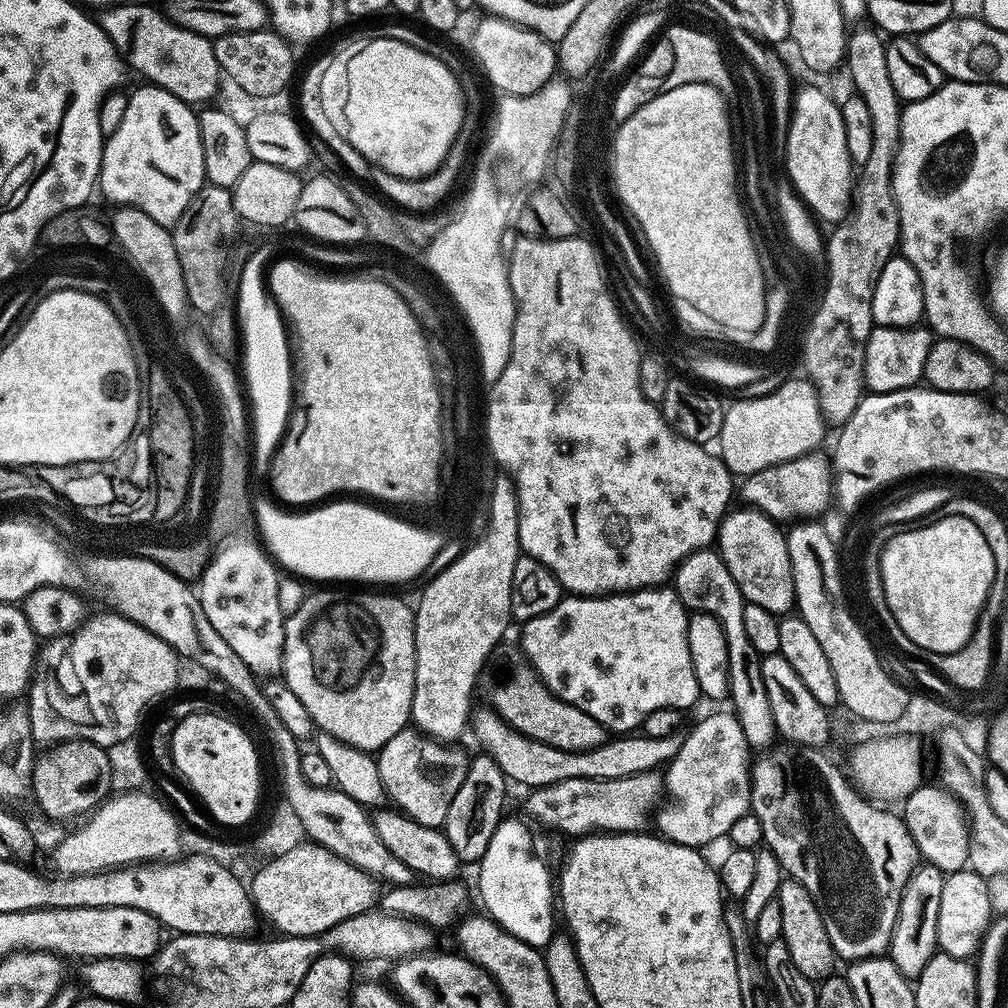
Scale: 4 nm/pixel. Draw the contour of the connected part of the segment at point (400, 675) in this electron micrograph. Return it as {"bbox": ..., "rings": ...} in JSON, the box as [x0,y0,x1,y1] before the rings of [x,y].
{"bbox":[282,590,416,754],"rings":[[[368,590],[372,592],[316,592],[305,595],[302,606],[298,606],[298,610],[294,610],[294,614],[286,617],[284,622],[284,667],[282,669],[282,679],[285,684],[290,686],[290,690],[294,690],[294,695],[302,701],[302,706],[306,706],[306,714],[310,714],[313,725],[319,731],[330,734],[334,738],[338,738],[342,742],[346,742],[350,746],[354,746],[363,752],[370,752],[373,754],[379,753],[382,746],[386,746],[386,742],[390,742],[390,738],[394,738],[394,734],[405,731],[409,727],[412,719],[412,699],[414,698],[414,678],[416,677],[416,651],[414,650],[414,626],[416,625],[416,614],[411,603],[407,604],[404,600],[399,600],[396,596],[383,596],[383,591]]]}

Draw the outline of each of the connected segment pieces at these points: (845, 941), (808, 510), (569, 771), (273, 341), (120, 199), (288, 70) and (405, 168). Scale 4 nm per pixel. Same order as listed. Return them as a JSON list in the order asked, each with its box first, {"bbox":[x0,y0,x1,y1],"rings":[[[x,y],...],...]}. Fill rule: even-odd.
[{"bbox":[750,742,921,962],"rings":[[[776,742],[763,749],[757,755],[760,757],[757,760],[755,757],[750,764],[750,777],[752,779],[752,806],[750,812],[751,815],[758,818],[764,835],[763,843],[776,855],[781,868],[791,879],[797,880],[802,886],[806,886],[806,890],[810,892],[810,898],[814,898],[814,902],[822,914],[826,934],[830,934],[830,942],[834,946],[837,957],[844,962],[855,962],[857,960],[867,960],[870,956],[884,956],[888,951],[888,943],[892,937],[894,922],[898,916],[902,890],[913,869],[918,866],[921,854],[916,848],[914,838],[906,830],[903,819],[897,813],[895,816],[894,813],[887,812],[884,809],[887,807],[877,806],[871,799],[861,795],[854,787],[853,781],[849,777],[849,781],[844,777],[843,770],[830,757],[823,756],[822,753],[824,752],[820,748],[807,748],[791,742]]]},{"bbox":[743,451,834,522],"rings":[[[819,451],[808,453],[807,456],[799,456],[793,460],[782,462],[773,468],[758,470],[753,476],[743,477],[745,505],[754,507],[767,516],[771,516],[777,522],[791,521],[793,518],[816,518],[819,512],[824,512],[834,500],[832,490],[832,466],[827,455],[820,456]]]},{"bbox":[471,708,685,790],"rings":[[[488,708],[482,710],[471,717],[471,731],[476,731],[476,740],[484,747],[481,749],[498,762],[504,777],[513,785],[521,784],[524,790],[550,786],[554,782],[566,782],[566,778],[609,780],[630,778],[643,772],[655,772],[671,764],[678,750],[682,750],[685,738],[683,731],[666,734],[666,738],[650,738],[643,734],[620,734],[615,738],[605,739],[597,748],[585,752],[567,752],[554,746],[546,746],[546,742],[534,742],[534,738],[526,738],[521,732],[509,727],[496,712]]]},{"bbox":[234,289,294,450],"rings":[[[268,289],[256,292],[256,296],[241,296],[236,292],[234,312],[238,317],[238,332],[242,337],[242,356],[244,352],[242,380],[250,401],[251,419],[256,419],[254,444],[260,450],[275,449],[283,440],[294,407],[294,360],[290,355],[286,321]]]},{"bbox":[98,87,206,226],"rings":[[[143,87],[129,95],[126,118],[122,118],[118,130],[114,130],[114,134],[110,134],[105,139],[104,153],[100,159],[98,192],[99,195],[104,195],[112,206],[137,208],[142,210],[142,214],[150,214],[154,222],[175,226],[178,218],[182,218],[182,210],[190,206],[194,194],[198,194],[198,190],[206,183],[200,121],[193,105],[180,101],[174,94],[162,88]]]},{"bbox":[212,30,292,95],"rings":[[[275,30],[235,32],[212,40],[221,73],[252,95],[274,95],[285,91],[292,80],[292,52],[289,41]]]},{"bbox":[348,35,465,180],"rings":[[[377,35],[349,66],[352,96],[348,96],[348,124],[352,124],[352,140],[356,140],[354,150],[358,150],[369,165],[413,180],[435,172],[447,158],[464,120],[465,93],[462,84],[460,86],[456,81],[457,73],[451,72],[438,57],[415,49],[404,40],[388,36]]]}]

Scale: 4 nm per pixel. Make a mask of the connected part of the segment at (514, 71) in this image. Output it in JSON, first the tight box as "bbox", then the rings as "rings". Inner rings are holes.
{"bbox":[472,14,558,96],"rings":[[[491,14],[483,17],[472,32],[472,52],[484,76],[497,88],[497,93],[510,96],[534,94],[558,72],[557,49],[537,32],[511,24]]]}

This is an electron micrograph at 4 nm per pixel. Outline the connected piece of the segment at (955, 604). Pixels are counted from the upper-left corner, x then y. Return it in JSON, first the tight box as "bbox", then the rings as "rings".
{"bbox":[884,520,992,651],"rings":[[[946,520],[933,527],[917,527],[911,535],[893,540],[885,553],[884,577],[891,606],[905,632],[924,647],[947,651],[963,644],[968,628],[972,628],[976,608],[981,608],[980,600],[984,600],[988,580],[992,580],[992,556],[988,556],[988,544],[984,544],[972,524],[966,520]]]}

